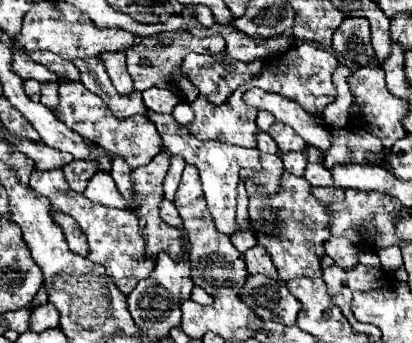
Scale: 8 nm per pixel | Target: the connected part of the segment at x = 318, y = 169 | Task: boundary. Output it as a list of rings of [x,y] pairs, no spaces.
[[[308,163],[306,165],[306,171],[304,171],[304,179],[310,183],[310,185],[320,185],[320,187],[334,187],[334,179],[330,177],[328,169],[324,169],[324,165],[318,165],[318,163]]]

